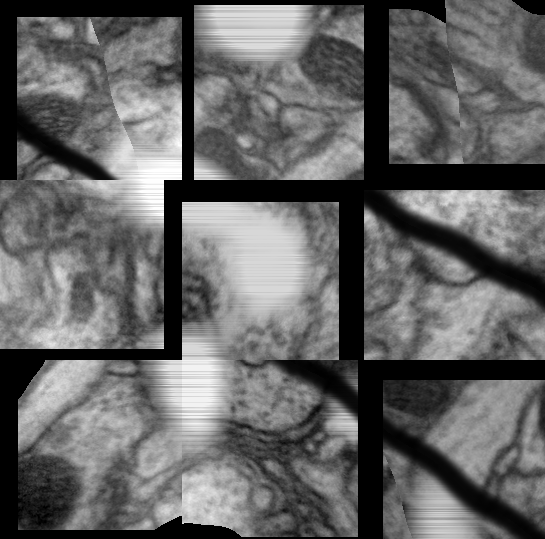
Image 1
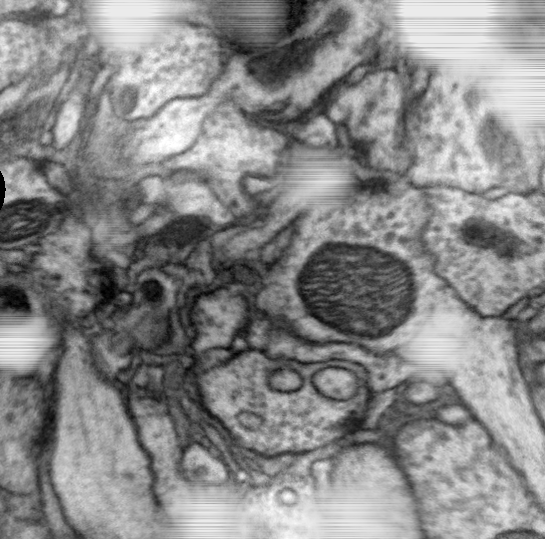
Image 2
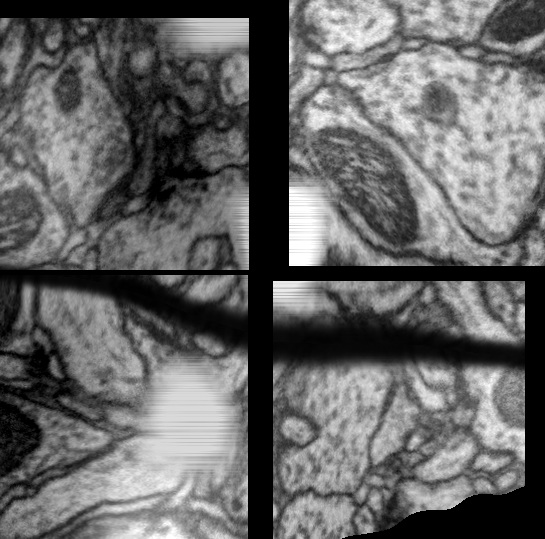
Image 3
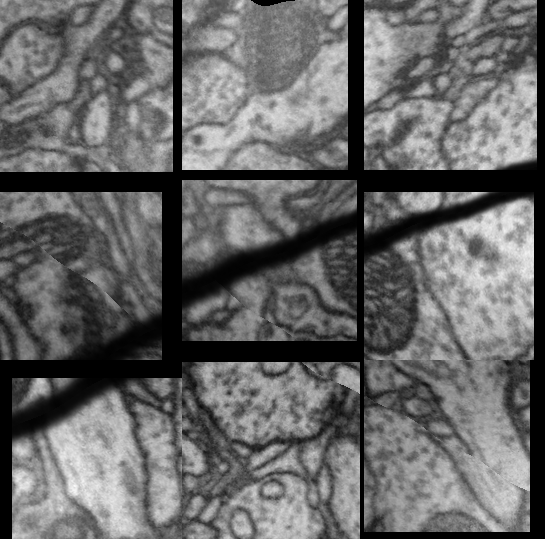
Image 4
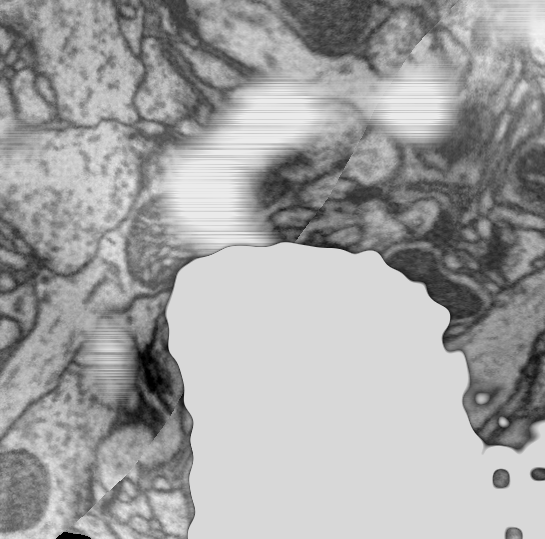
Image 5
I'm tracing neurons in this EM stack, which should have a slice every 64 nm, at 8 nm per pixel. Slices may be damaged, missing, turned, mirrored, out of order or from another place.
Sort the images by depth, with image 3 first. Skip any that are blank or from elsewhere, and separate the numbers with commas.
3, 1, 5, 4, 2

